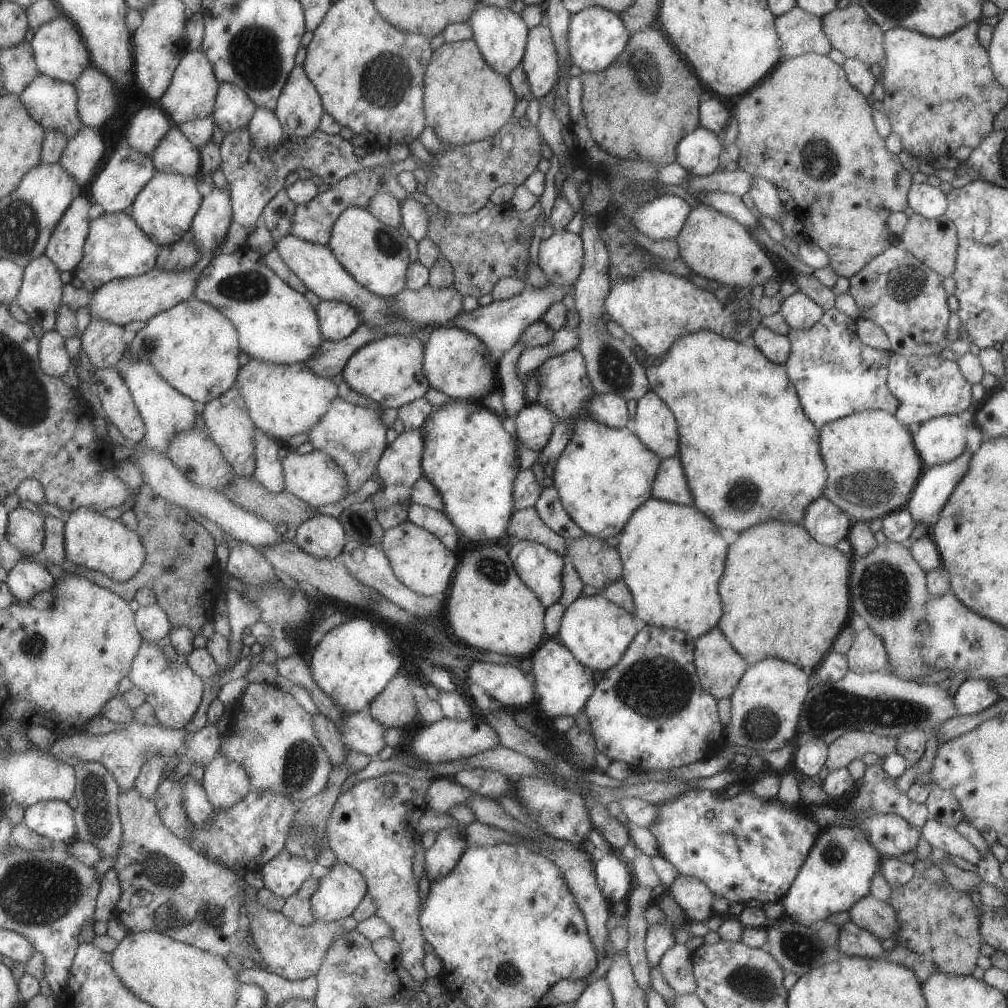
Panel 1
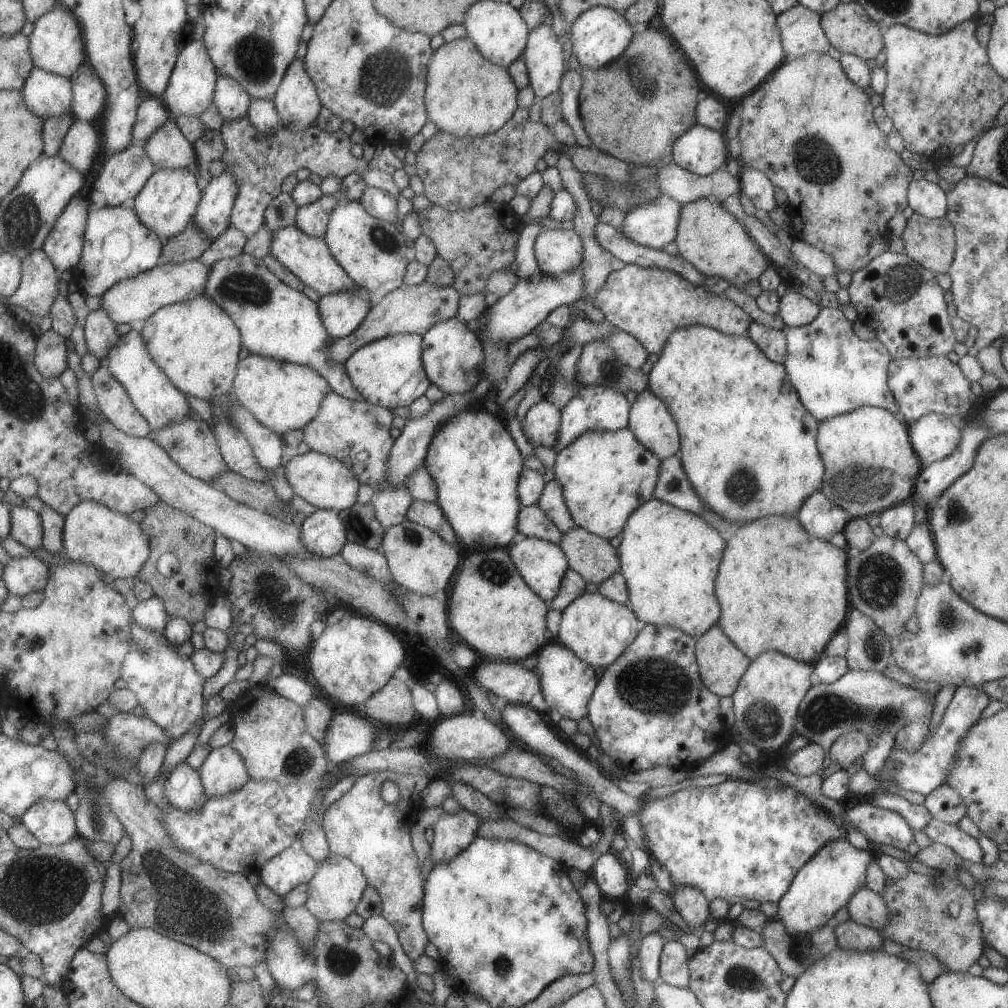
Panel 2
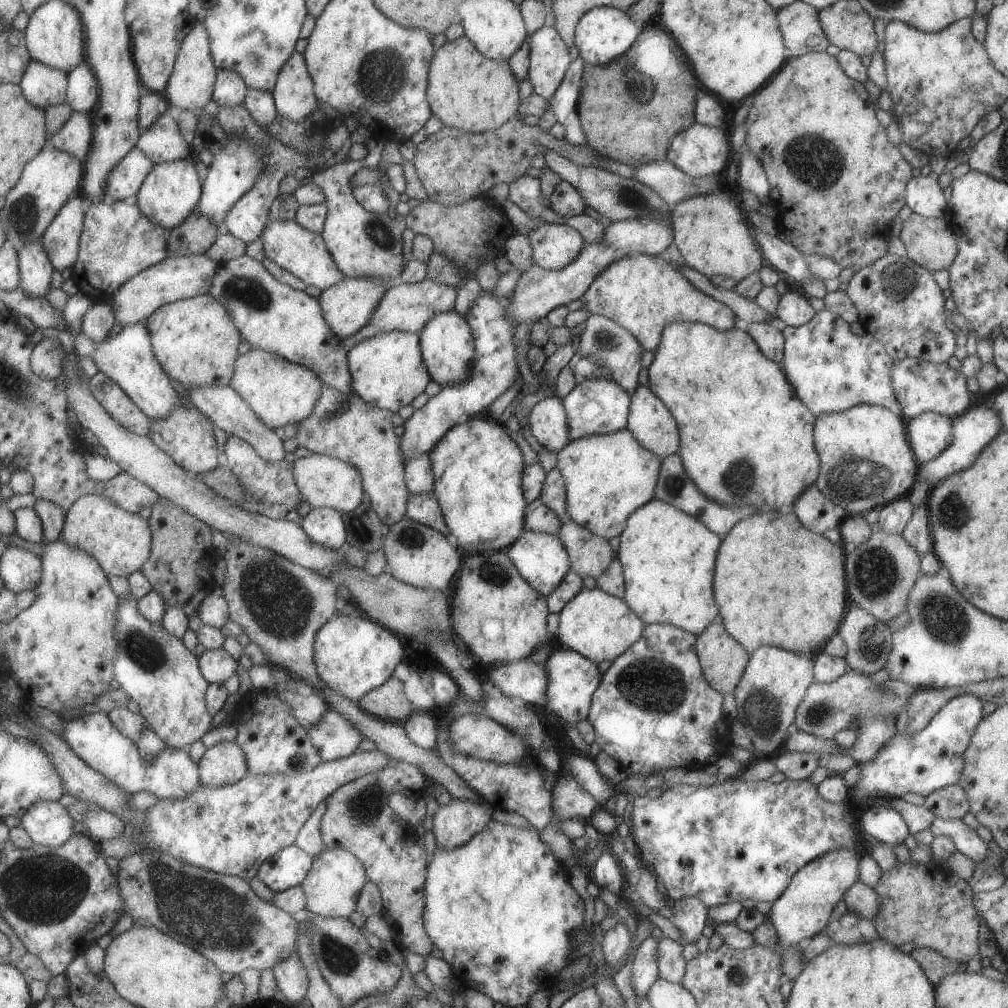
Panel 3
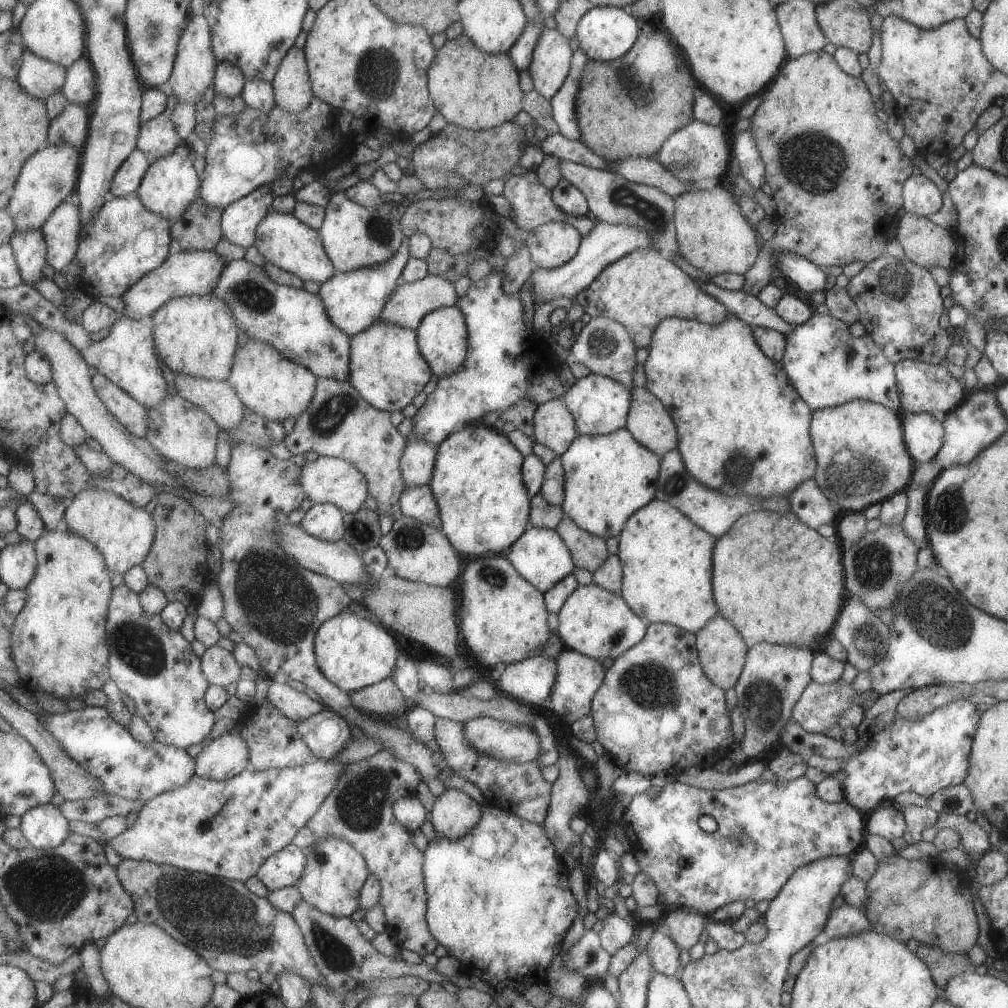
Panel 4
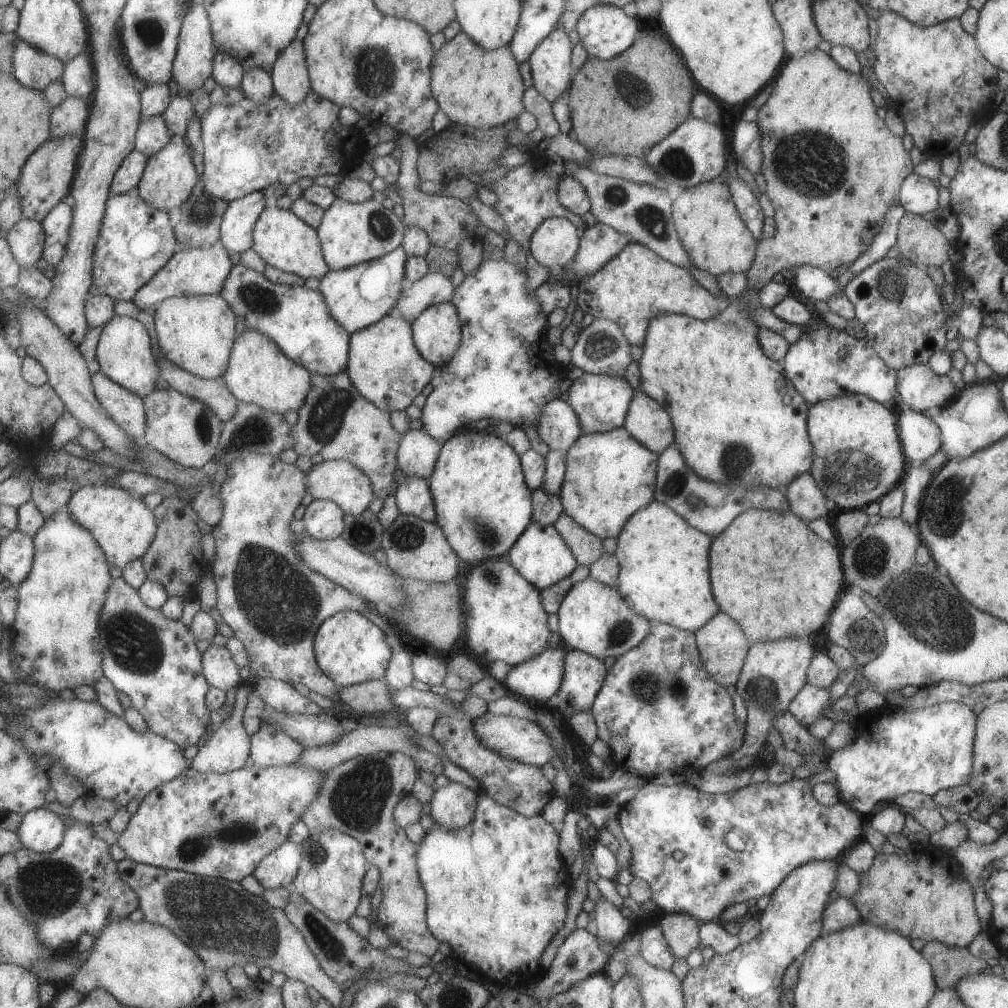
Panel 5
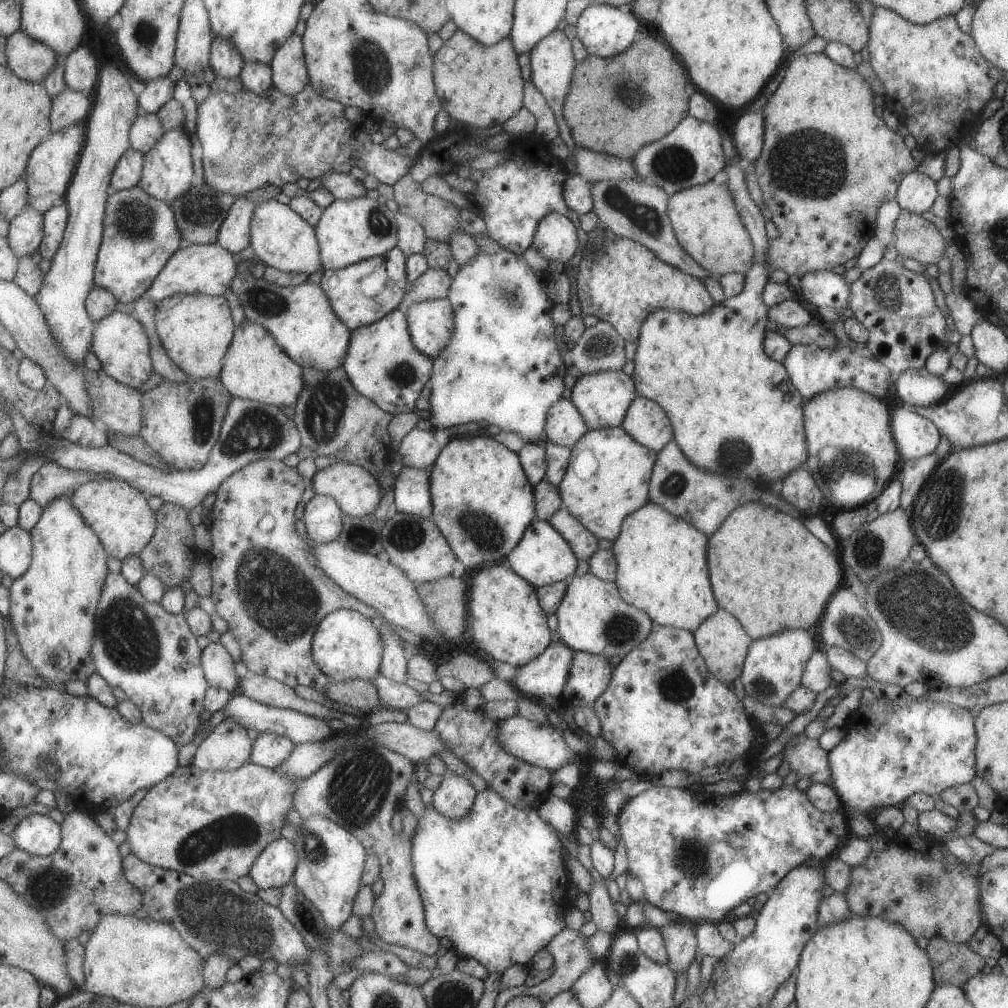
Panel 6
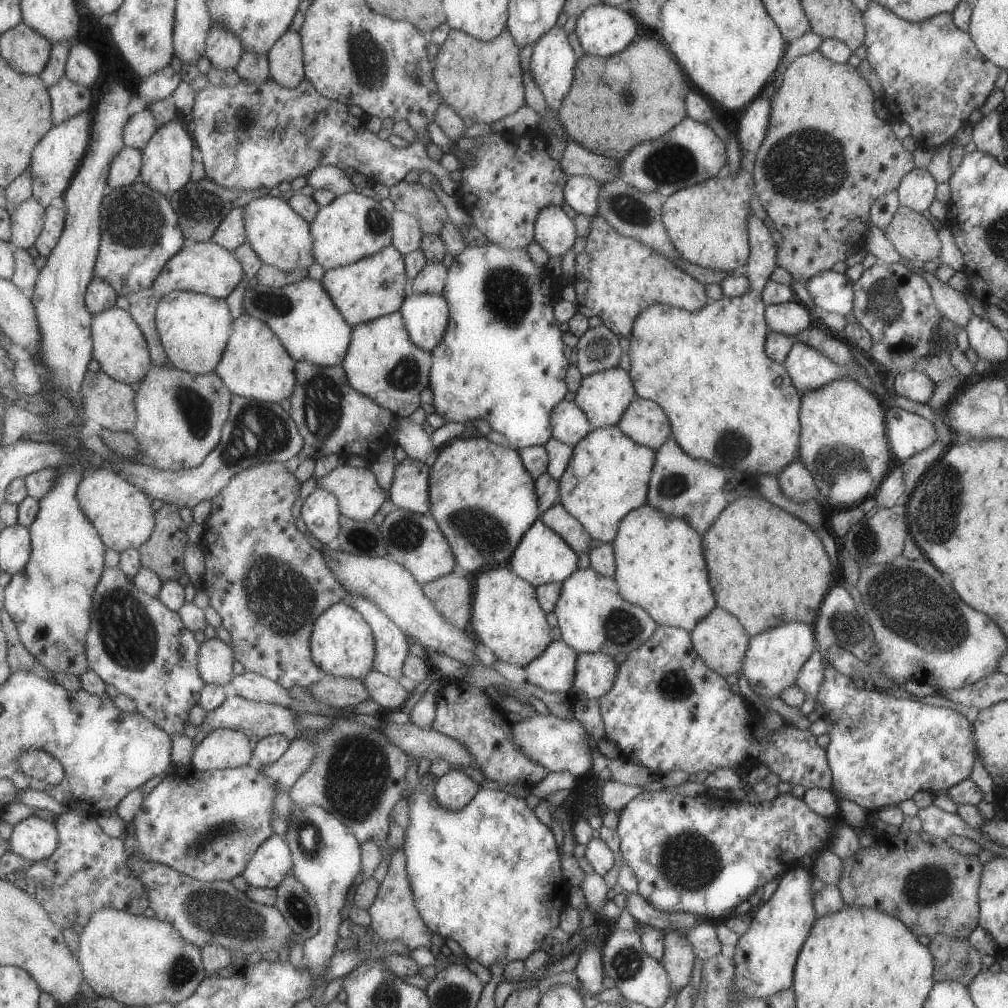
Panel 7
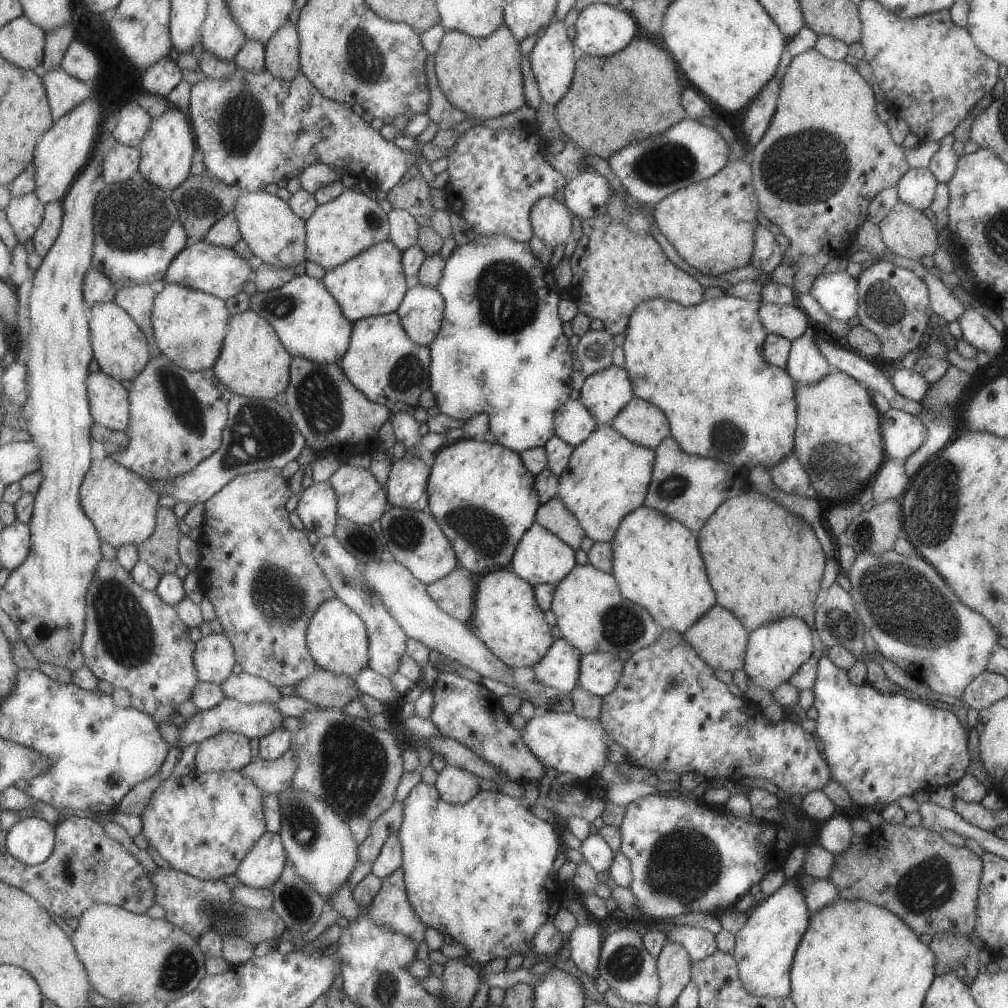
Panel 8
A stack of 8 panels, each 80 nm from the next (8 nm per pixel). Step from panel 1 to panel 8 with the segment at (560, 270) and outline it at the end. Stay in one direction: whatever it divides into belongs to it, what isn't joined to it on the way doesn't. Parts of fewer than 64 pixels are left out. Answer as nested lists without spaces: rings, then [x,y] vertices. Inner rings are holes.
[[[541,197],[529,213],[532,234],[535,234],[552,251],[557,245],[565,245],[571,234],[571,218],[568,208],[553,197]]]

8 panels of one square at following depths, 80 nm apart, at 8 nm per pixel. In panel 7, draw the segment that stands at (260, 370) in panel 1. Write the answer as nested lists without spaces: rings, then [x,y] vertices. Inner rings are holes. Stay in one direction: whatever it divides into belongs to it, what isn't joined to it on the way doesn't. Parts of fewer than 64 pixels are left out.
[[[243,313],[231,321],[229,340],[214,372],[231,395],[277,404],[293,394],[295,363],[264,322]]]

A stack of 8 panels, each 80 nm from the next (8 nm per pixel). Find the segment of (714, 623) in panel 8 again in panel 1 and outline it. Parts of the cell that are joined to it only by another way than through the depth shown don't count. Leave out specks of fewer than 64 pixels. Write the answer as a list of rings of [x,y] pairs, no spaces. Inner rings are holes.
[[[717,627],[711,628],[700,638],[694,640],[694,666],[702,690],[717,701],[729,699],[748,665],[745,660],[729,645],[727,638]]]

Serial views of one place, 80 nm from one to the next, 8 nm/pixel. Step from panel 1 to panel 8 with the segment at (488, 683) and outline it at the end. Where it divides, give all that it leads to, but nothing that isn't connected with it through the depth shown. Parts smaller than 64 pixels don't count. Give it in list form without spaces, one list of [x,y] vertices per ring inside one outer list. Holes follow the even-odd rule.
[[[557,639],[532,667],[533,680],[562,693],[571,692],[577,684],[578,660],[581,654],[565,639]]]

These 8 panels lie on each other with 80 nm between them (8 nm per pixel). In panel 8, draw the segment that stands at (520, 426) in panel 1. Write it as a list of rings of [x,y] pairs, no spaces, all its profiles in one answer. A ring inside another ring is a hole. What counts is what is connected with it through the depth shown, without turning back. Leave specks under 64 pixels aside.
[[[569,399],[554,410],[553,432],[572,447],[583,442],[596,427],[594,418],[577,399]]]

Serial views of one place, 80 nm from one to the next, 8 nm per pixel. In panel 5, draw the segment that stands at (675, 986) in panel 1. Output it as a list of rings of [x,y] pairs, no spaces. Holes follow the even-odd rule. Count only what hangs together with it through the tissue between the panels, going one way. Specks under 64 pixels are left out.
[[[652,926],[642,931],[640,939],[640,956],[656,969],[671,970],[671,964],[675,960],[669,945],[659,926]]]

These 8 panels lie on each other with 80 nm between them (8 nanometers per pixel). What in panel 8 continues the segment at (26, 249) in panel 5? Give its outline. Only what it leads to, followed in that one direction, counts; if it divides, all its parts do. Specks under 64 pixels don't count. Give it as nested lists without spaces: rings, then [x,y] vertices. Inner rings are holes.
[[[37,193],[12,199],[6,210],[15,234],[23,244],[35,237],[40,226],[44,224],[46,204],[41,202]]]

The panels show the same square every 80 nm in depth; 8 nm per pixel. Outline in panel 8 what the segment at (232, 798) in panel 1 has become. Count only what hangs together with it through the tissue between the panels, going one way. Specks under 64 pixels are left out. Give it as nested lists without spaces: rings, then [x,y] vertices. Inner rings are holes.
[[[241,733],[214,734],[197,743],[194,768],[201,773],[234,771],[251,762],[249,739]]]

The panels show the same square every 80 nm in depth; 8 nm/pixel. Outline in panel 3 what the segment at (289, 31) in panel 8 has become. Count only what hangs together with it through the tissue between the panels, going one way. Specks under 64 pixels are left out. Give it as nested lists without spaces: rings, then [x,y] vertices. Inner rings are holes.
[[[291,53],[281,65],[270,93],[276,113],[292,123],[303,121],[319,106],[304,56],[299,53]]]

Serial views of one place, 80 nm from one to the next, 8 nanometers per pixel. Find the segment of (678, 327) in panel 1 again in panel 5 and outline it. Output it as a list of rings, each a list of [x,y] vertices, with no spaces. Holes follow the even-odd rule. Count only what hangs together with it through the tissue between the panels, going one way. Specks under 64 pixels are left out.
[[[633,241],[624,245],[594,275],[582,278],[577,290],[577,306],[582,314],[615,322],[630,346],[641,346],[647,325],[655,317],[687,315],[706,321],[718,315],[727,305],[720,297],[701,287],[686,268],[663,260],[645,245]]]

